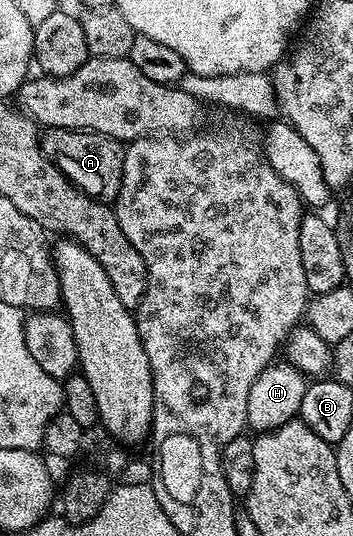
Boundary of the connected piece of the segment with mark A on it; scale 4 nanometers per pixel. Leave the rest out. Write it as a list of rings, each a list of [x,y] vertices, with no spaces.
[[[52,126],[42,131],[41,145],[43,155],[55,163],[78,190],[83,190],[98,202],[114,203],[123,179],[124,143],[104,134],[92,134],[89,130],[66,130]]]

